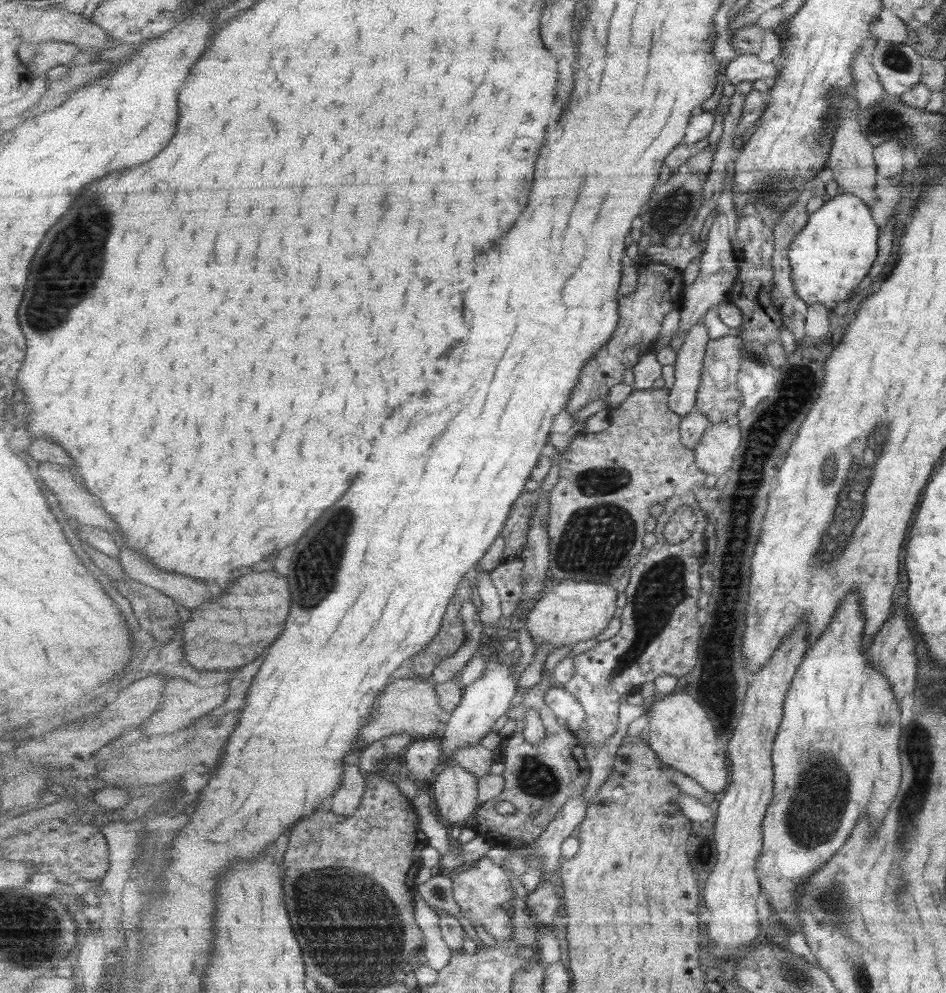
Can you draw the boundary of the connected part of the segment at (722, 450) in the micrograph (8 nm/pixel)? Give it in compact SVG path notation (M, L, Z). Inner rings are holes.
M711 424L694 449L698 467L716 478L727 475L741 446L739 424Z

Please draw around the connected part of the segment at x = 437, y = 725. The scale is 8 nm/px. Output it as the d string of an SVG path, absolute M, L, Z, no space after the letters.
M419 676L391 682L381 693L381 697L377 699L370 723L368 722L366 728L360 732L359 739L370 744L400 732L414 734L417 739L429 739L439 735L444 728L442 722L448 716L446 716L442 704L439 704L439 696L435 688L436 685Z

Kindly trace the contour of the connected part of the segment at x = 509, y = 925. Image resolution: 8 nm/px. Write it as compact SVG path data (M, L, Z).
M483 857L477 863L455 876L453 888L455 900L462 908L462 913L470 920L484 926L497 941L506 941L514 932L514 918L505 911L505 906L511 904L515 896L511 886L511 874L505 866L497 865L491 858Z

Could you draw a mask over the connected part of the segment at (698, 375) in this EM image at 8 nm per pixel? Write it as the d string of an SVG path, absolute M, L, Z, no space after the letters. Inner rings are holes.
M703 319L684 338L678 350L675 368L675 383L668 400L673 412L687 416L695 407L702 381L706 348L711 340L709 329Z

